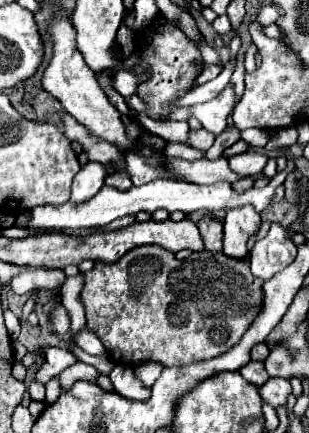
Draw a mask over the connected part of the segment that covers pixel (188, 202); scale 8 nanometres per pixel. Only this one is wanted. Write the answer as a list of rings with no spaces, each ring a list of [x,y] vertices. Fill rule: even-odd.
[[[153,180],[149,184],[143,186],[131,186],[129,190],[121,192],[117,188],[111,186],[103,186],[89,202],[73,206],[73,204],[63,204],[63,206],[37,206],[33,210],[29,210],[31,214],[31,226],[37,228],[99,228],[105,226],[109,222],[113,222],[115,218],[121,216],[135,216],[137,212],[145,210],[145,212],[155,212],[159,208],[165,208],[167,212],[173,210],[181,210],[185,214],[197,212],[197,210],[231,210],[231,208],[239,208],[239,206],[253,206],[257,212],[263,212],[265,208],[273,206],[273,198],[275,198],[275,188],[273,186],[265,186],[265,188],[249,188],[245,192],[237,192],[233,190],[233,186],[229,182],[217,182],[211,186],[199,186],[199,184],[189,184],[189,182],[179,182],[179,180]]]

